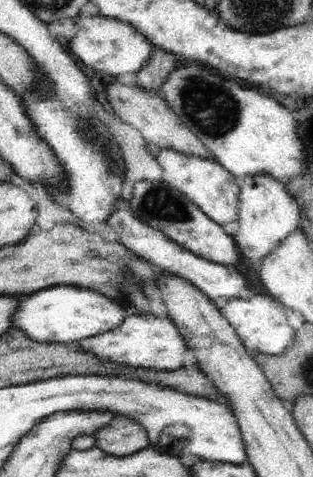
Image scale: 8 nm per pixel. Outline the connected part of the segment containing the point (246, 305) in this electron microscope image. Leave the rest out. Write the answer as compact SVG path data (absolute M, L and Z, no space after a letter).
M254 295L248 300L235 298L228 301L220 311L236 330L244 347L248 347L256 354L280 355L294 339L295 330L288 322L284 307L270 295Z

